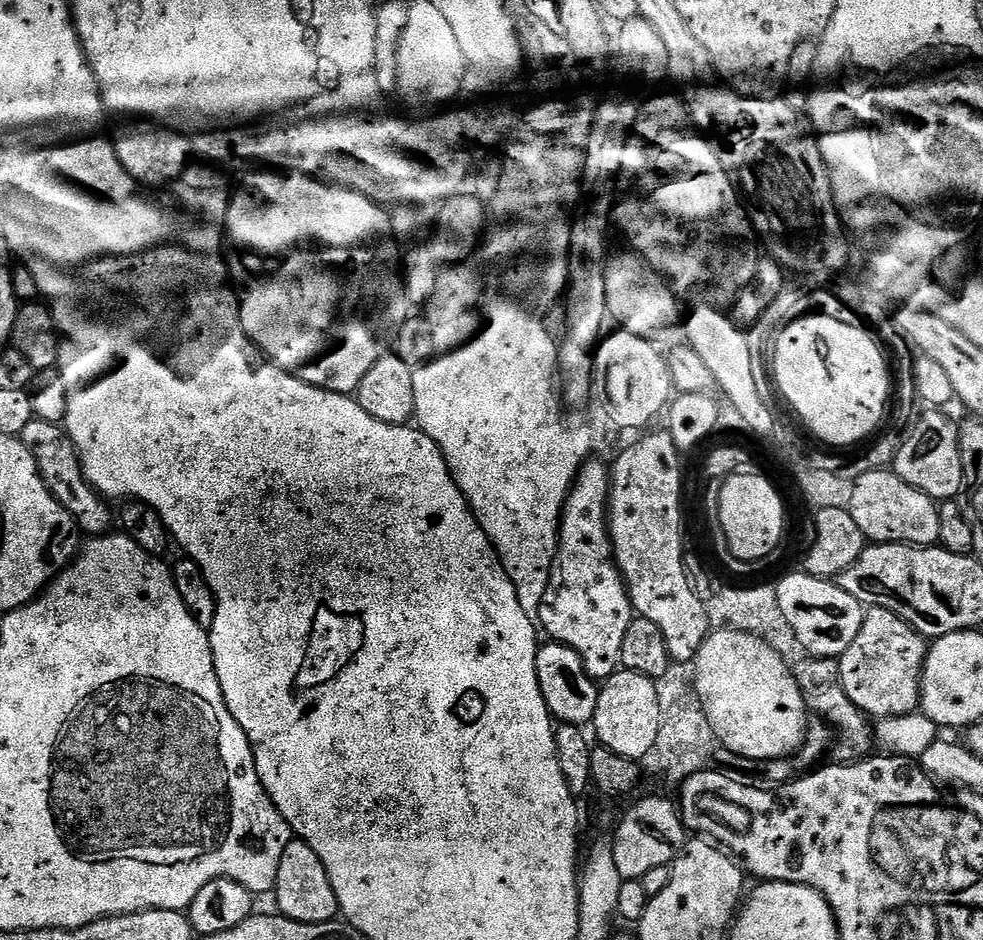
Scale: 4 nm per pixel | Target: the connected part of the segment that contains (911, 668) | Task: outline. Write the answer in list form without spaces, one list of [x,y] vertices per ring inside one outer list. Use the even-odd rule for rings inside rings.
[[[868,608],[858,638],[839,657],[842,686],[860,711],[872,718],[909,716],[920,708],[920,676],[929,645],[905,620],[890,610]]]

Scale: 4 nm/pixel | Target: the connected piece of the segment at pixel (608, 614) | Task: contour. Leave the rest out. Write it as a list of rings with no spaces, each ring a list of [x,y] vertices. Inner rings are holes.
[[[589,459],[588,463],[576,475],[576,482],[568,491],[564,503],[564,512],[560,516],[560,541],[556,547],[554,566],[550,570],[550,582],[546,594],[542,594],[539,627],[548,631],[547,639],[574,649],[582,658],[586,670],[592,679],[603,682],[621,671],[622,642],[626,630],[634,619],[632,600],[624,586],[624,578],[616,567],[616,558],[612,555],[612,536],[608,532],[608,497],[610,495],[610,468],[606,463]]]

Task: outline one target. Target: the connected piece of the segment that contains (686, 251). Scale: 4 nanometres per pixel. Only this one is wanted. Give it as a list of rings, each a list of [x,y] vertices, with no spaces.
[[[653,95],[644,103],[640,117],[636,119],[635,129],[628,138],[626,154],[622,158],[622,173],[632,179],[636,193],[625,200],[623,197],[617,203],[614,209],[615,227],[617,224],[621,234],[628,239],[632,247],[629,249],[653,272],[670,282],[677,293],[705,292],[712,302],[735,301],[756,277],[758,263],[746,209],[736,185],[732,183],[732,177],[728,175],[721,153],[703,135],[691,136],[688,132],[679,132],[684,120],[686,124],[685,101],[679,95],[660,95]]]

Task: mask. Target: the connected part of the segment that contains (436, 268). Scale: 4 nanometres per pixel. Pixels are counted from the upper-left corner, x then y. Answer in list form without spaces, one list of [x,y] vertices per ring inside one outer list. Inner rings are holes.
[[[468,195],[455,196],[439,209],[439,212],[441,211],[440,225],[437,226],[432,241],[422,248],[414,249],[409,254],[408,261],[406,259],[403,261],[402,275],[409,305],[427,305],[428,299],[434,294],[434,286],[441,272],[451,265],[464,263],[481,243],[482,233],[485,231],[484,208],[486,212],[486,204]]]

